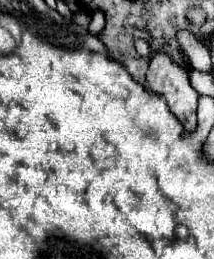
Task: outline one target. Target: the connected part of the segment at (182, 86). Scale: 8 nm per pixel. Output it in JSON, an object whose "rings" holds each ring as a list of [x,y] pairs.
{"rings":[[[156,54],[146,74],[146,88],[164,96],[170,112],[182,122],[188,132],[196,130],[198,92],[190,86],[188,70],[172,62],[166,54]]]}

